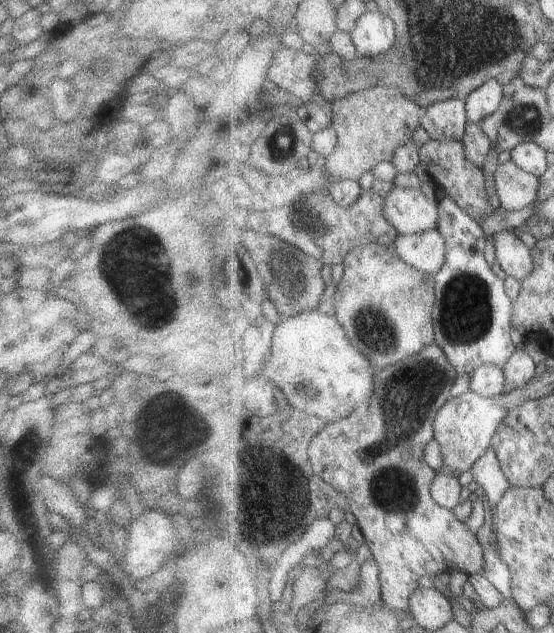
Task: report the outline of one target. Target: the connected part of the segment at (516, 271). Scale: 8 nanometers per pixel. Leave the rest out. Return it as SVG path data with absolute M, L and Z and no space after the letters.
M501 231L493 235L496 251L496 262L506 276L520 282L527 279L535 269L532 249L529 249L515 233Z

